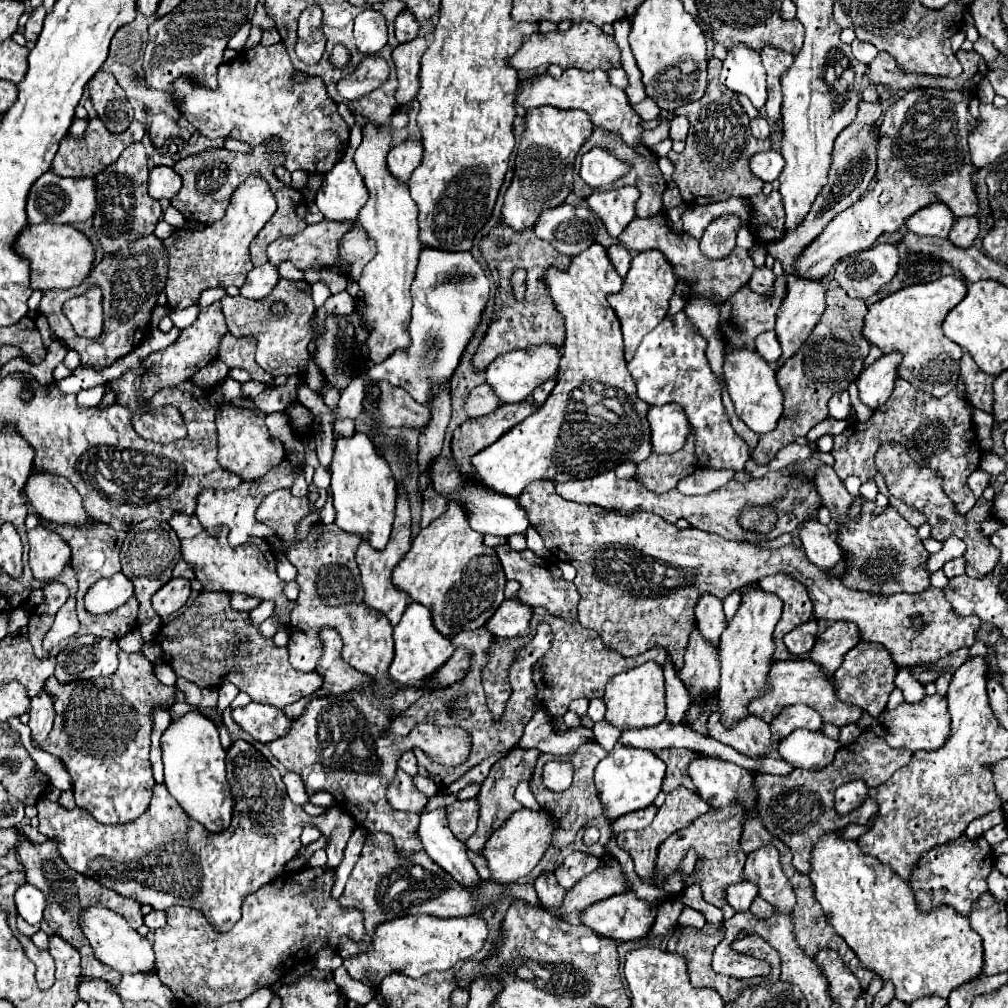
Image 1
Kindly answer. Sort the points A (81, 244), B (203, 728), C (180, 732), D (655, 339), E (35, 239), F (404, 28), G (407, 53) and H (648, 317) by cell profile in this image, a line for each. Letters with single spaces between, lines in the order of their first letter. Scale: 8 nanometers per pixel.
A E
B C
D
F
G
H

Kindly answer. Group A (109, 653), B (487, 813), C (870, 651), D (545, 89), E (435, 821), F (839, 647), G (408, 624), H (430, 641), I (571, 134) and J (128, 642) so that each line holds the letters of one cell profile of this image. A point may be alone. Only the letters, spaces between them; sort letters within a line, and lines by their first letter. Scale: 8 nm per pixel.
A
B
C
D
E
F
G H
I
J

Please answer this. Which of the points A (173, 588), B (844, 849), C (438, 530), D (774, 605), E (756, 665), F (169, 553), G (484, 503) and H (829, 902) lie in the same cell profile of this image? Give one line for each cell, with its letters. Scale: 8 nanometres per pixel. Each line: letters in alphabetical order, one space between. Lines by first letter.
A
B H
C
D E
F
G

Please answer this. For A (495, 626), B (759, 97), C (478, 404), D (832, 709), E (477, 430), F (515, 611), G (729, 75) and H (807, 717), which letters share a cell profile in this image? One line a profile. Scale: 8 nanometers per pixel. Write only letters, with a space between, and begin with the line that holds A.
A F
B G
C
D
E
H

